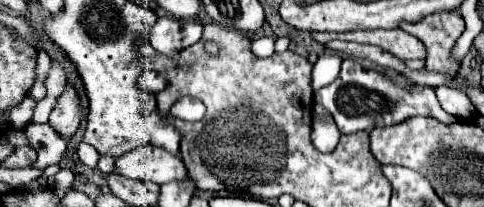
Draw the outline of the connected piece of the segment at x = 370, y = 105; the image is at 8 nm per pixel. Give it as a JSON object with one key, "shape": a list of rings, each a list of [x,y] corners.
{"shape":[[[344,59],[342,61],[342,67],[340,67],[340,75],[334,83],[322,87],[322,91],[318,91],[318,103],[322,103],[334,117],[340,133],[356,133],[356,131],[370,131],[372,127],[386,127],[386,125],[394,125],[394,123],[402,123],[404,119],[408,117],[416,117],[416,115],[422,115],[422,117],[434,117],[442,123],[454,123],[458,121],[454,115],[448,115],[436,95],[434,95],[434,89],[432,87],[412,87],[412,89],[402,89],[398,87],[392,79],[380,75],[378,71],[366,71],[362,69],[362,65],[354,59]]]}

